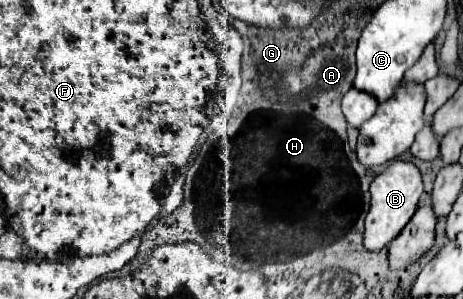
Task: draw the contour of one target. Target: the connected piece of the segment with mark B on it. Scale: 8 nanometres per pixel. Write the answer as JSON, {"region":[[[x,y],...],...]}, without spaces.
{"region":[[[406,161],[390,163],[390,167],[372,181],[370,185],[372,199],[370,199],[370,211],[366,215],[366,231],[364,231],[364,247],[368,251],[380,251],[400,235],[400,231],[412,219],[422,191],[424,189],[422,189],[422,177],[418,167]]]}

